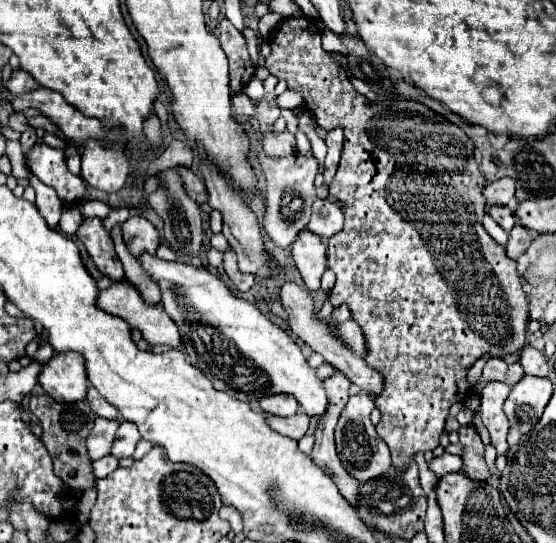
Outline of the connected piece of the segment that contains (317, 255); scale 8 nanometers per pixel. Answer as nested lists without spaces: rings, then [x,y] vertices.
[[[303,229],[291,245],[293,261],[309,291],[320,289],[323,271],[327,269],[325,251],[327,251],[327,245],[321,241],[319,235],[311,233],[309,229]]]

